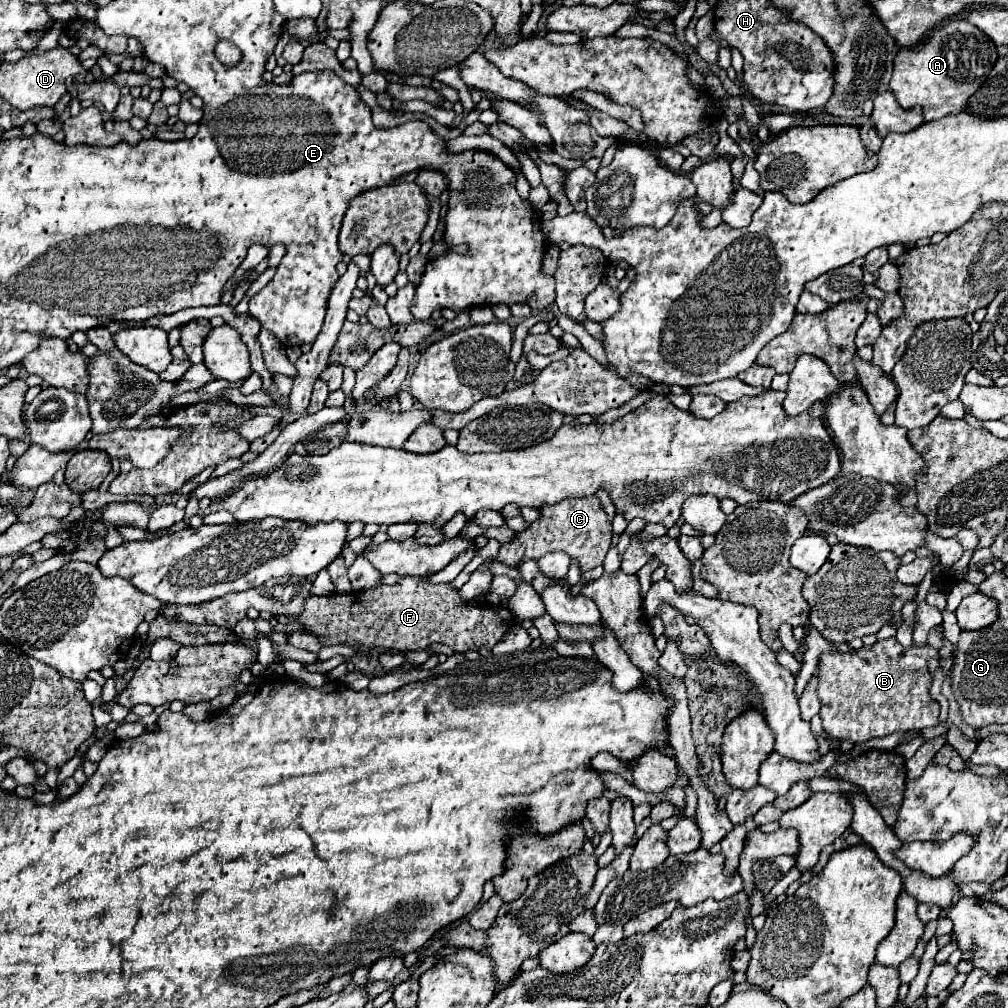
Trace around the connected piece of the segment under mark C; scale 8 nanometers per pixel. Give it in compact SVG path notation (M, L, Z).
M596 496L586 498L566 498L558 504L542 506L540 518L532 522L526 530L518 532L510 542L500 544L498 554L492 558L494 562L502 562L510 568L518 568L528 560L540 560L548 552L566 552L572 560L578 562L580 572L588 572L596 566L602 566L604 556L610 548L612 522L604 512L600 500Z

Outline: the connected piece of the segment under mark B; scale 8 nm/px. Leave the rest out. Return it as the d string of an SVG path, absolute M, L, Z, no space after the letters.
M896 638L878 640L874 646L862 646L854 654L820 654L816 676L820 678L820 718L827 737L858 743L898 730L924 730L936 726L940 706L928 694L932 684L928 672L930 658L938 658L938 650L930 646L918 648L916 644L904 650Z

